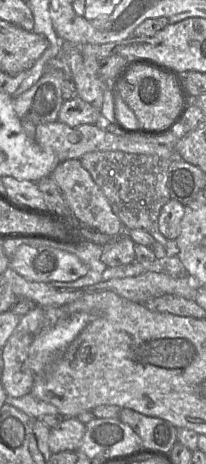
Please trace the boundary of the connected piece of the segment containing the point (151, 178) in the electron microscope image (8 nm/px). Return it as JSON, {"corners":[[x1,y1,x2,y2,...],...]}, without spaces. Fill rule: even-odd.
{"corners":[[95,151,84,154,80,161,107,197,125,229,143,229,162,244,168,254,178,255,176,241,167,240,158,224,161,209,171,200,168,189,169,168,176,158,122,151]]}

